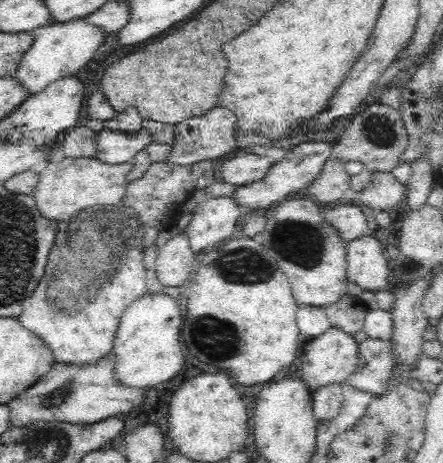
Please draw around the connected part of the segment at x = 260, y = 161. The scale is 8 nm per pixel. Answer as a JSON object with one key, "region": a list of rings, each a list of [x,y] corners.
{"region":[[[248,151],[246,155],[236,155],[221,167],[224,182],[243,186],[262,180],[275,163],[272,157],[256,155],[254,151]]]}

